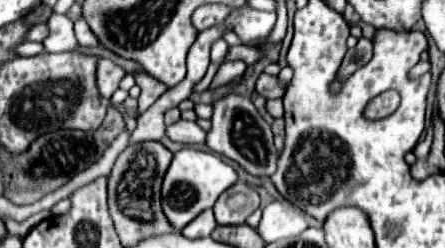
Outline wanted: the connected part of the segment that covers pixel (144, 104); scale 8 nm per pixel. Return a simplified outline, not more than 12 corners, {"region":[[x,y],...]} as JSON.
{"region":[[134,73],[142,93],[138,111],[146,111],[168,89],[148,73]]}

